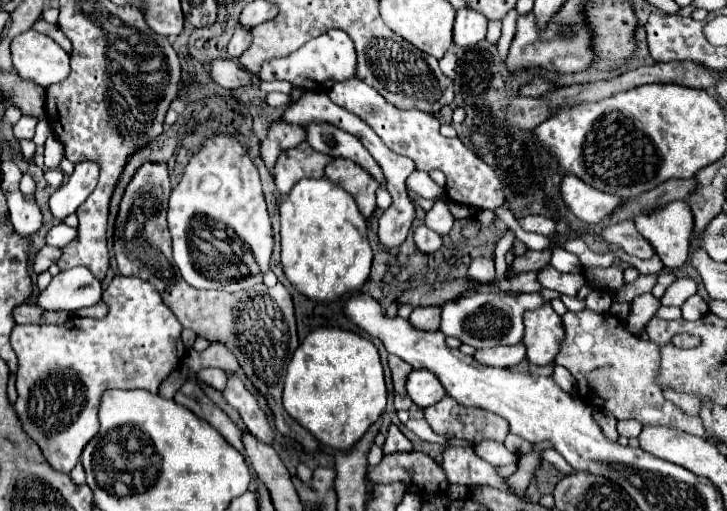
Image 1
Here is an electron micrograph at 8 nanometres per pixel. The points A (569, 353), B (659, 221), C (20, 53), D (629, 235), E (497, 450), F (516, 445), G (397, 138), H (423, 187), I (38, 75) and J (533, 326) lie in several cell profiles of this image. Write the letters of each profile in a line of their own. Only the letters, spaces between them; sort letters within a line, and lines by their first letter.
A
B
C I
D
E
F
G
H
J

